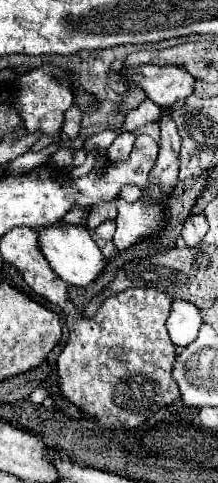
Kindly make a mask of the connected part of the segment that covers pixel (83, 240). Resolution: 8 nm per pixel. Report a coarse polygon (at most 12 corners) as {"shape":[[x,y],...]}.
{"shape":[[83,226],[39,230],[55,274],[85,288],[107,266]]}

